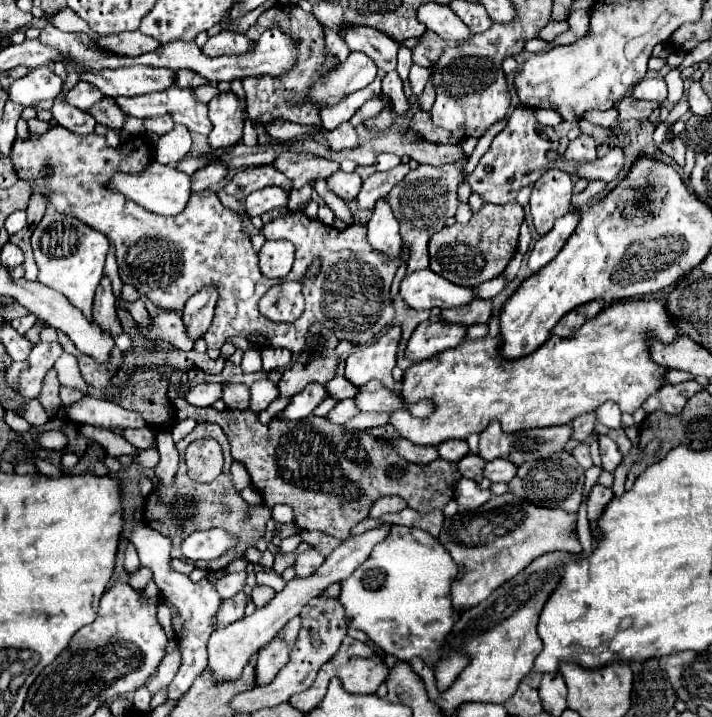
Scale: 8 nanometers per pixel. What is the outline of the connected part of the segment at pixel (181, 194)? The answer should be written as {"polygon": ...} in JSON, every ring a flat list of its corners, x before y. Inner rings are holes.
{"polygon":[[153,160,145,166,143,172,137,172,137,174,125,174,125,172,119,174,117,172,117,174,113,174,111,180,107,182,107,190,123,194,125,198,133,200,135,204,147,208,149,212,163,214,163,216,175,216,185,208,185,204,189,200,191,182,189,182,187,174,177,172,171,164,159,164]]}

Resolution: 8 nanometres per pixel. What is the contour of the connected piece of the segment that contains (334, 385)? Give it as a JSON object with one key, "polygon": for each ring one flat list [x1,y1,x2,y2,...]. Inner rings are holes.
{"polygon":[[339,364,337,368,337,374,335,378,331,378,327,384,325,384,327,392,329,392,329,398,335,398,335,400,343,400,343,398,353,398,355,396,355,386,351,386,345,378,343,378,343,364]]}

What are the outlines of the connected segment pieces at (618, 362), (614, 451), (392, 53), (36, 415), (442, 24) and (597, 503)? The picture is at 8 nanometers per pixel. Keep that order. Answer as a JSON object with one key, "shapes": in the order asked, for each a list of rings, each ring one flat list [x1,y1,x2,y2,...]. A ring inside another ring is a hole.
{"shapes":[[[657,300,615,302,607,306,603,312,599,312,595,318,587,320,573,336,559,338,551,334,539,350,519,360,499,358,499,338,463,342,457,348,439,354,437,358,413,364,403,374,399,396,409,404,431,400,435,404,433,414,427,418,415,418,409,410,395,410,389,416,389,422,405,440,413,444,439,446,447,440,465,440,469,434,485,430,491,420,497,420,503,432,521,432,531,428,571,424,577,416,597,410,607,400,617,402,621,412,633,414,651,394,655,394,661,388,661,376,665,372,663,366,657,366,649,358,649,336,657,336,661,342,671,342,679,336,663,304]],[[599,436,599,450,601,450,601,460,603,460,603,470,615,472,615,468,619,466,623,458,617,444,609,436]],[[351,28,351,30,343,30,341,38,347,42,349,50,367,54,379,70,385,70,385,72,395,70,401,42,393,40,391,36,375,28]],[[31,400,29,404,23,406,23,418,33,426,43,426,49,420,49,416,45,414,43,406,37,400]],[[427,4,419,8,419,20,433,32,437,32,445,40,453,42,465,42,471,36,469,26,463,24,463,20,443,4]],[[595,484,593,490,589,492,585,504,587,504,587,514,589,514,589,520,593,522,595,518,599,518,603,506,607,506,607,502,613,498,613,490,611,488,605,488,601,484]]]}

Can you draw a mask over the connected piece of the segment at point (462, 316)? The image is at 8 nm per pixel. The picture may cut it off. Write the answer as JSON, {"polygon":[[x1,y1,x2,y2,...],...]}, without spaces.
{"polygon":[[475,300,471,306,441,312,443,322,461,324,465,328,469,328,473,324,487,324,489,318,491,318,491,302,487,302,487,300]]}

